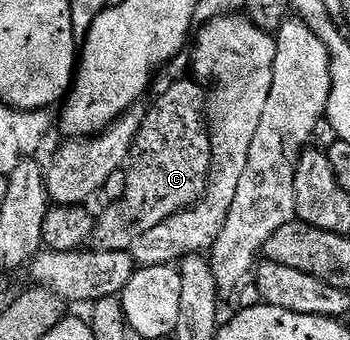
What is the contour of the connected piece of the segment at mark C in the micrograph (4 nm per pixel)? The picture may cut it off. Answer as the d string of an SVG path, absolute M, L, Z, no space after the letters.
M190 80L191 82L175 82L159 99L155 102L155 107L152 110L148 109L143 115L143 123L137 132L135 142L131 146L131 156L126 163L125 169L127 172L127 183L125 184L125 196L121 196L121 200L110 203L106 208L107 211L102 215L98 215L95 223L94 245L101 250L126 250L130 251L132 244L137 240L141 240L141 236L145 236L145 232L149 232L153 228L157 228L157 224L161 224L165 220L169 220L175 214L180 214L182 210L188 209L195 205L202 198L207 190L207 177L211 174L211 137L207 135L207 119L205 111L207 109L208 91L204 89L198 81Z

